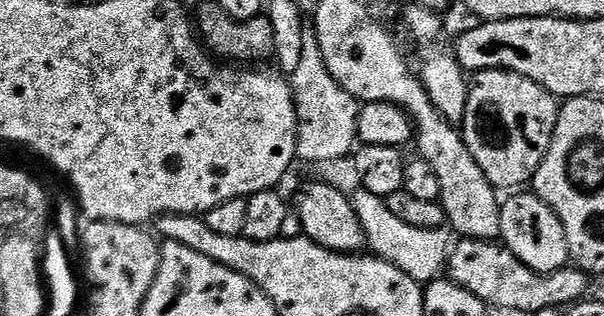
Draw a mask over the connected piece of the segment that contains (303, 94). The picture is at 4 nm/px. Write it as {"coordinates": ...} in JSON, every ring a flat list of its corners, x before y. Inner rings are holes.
{"coordinates":[[305,25,302,42,298,70,290,75,292,95,296,98,296,153,301,163,332,162,348,155,357,145,360,104,329,72,315,25]]}

